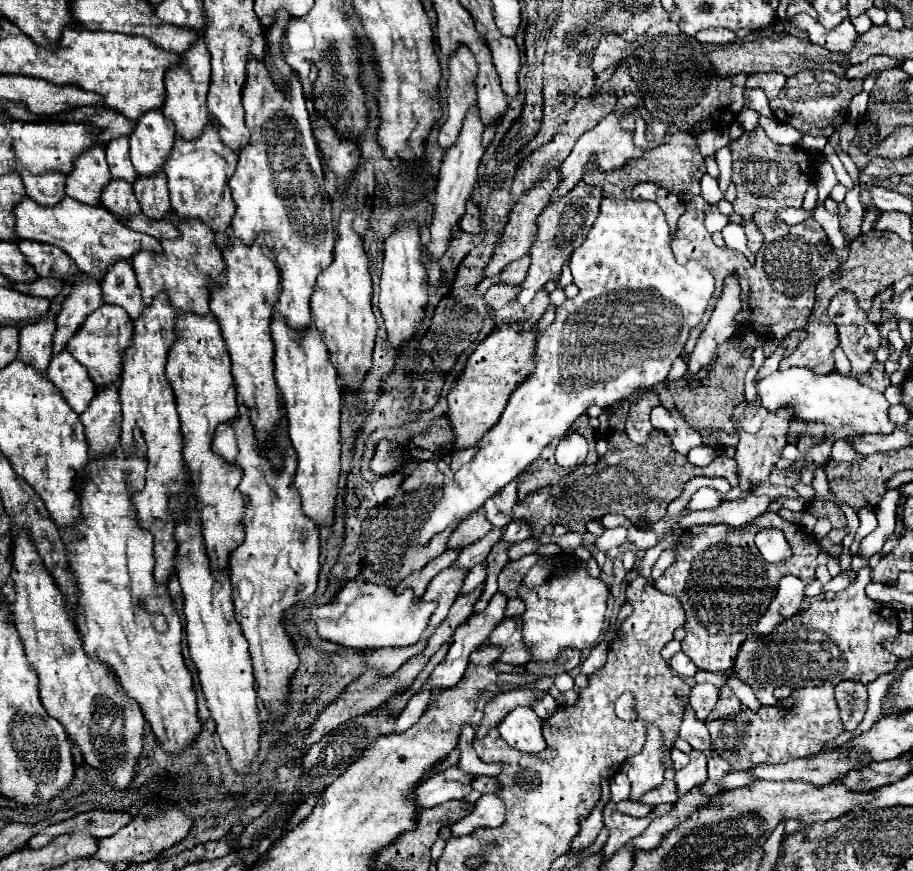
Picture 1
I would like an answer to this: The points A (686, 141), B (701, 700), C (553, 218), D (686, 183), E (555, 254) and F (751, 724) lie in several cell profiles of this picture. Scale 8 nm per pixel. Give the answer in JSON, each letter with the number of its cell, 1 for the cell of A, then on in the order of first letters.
{"A":1,"B":2,"C":3,"D":1,"E":3,"F":4}

